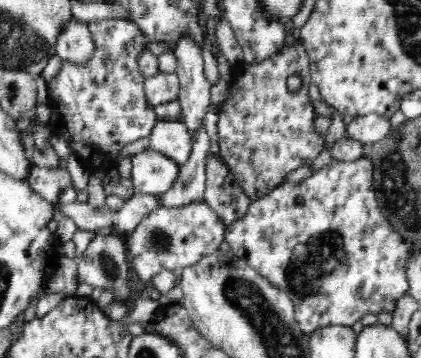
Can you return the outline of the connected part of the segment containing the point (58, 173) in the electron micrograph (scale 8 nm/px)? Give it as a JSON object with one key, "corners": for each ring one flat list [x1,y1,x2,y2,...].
{"corners":[[33,165,26,180,37,194,41,194,50,203,59,202,57,200,59,190,72,185,71,176,69,176,67,170,49,165,45,167]]}

